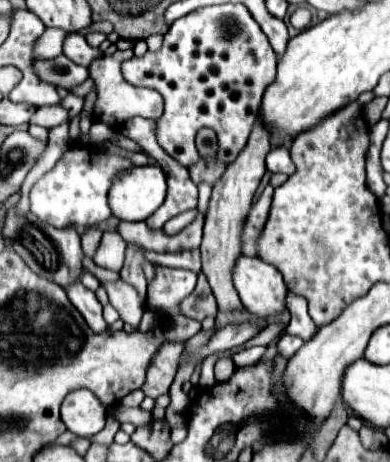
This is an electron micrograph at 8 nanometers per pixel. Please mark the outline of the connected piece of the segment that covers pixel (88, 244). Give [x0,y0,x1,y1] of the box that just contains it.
[82,229,102,257]

